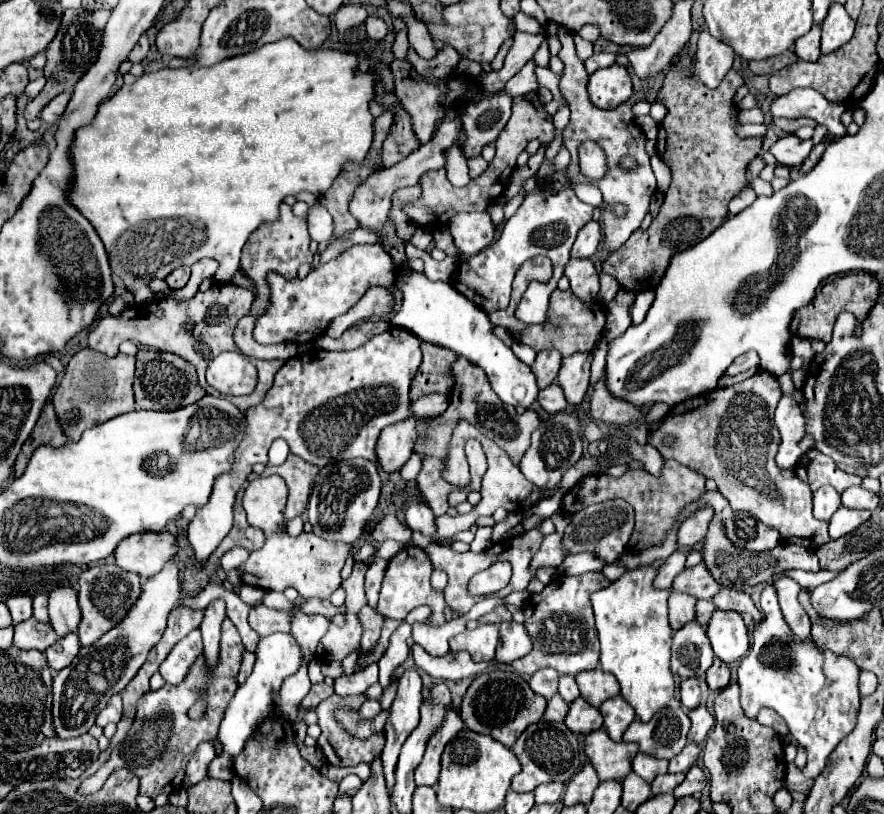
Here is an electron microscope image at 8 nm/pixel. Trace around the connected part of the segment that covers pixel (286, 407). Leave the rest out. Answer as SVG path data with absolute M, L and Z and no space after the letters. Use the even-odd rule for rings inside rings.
M390 327L384 333L372 337L366 345L358 347L356 351L318 351L314 349L312 359L302 361L302 355L296 355L284 363L284 367L276 373L274 385L270 393L266 393L266 399L250 407L248 413L248 433L244 441L240 443L240 449L236 451L236 469L232 473L226 473L224 477L216 479L212 497L204 509L196 513L192 523L188 525L188 541L192 547L192 555L196 561L206 561L214 553L214 549L220 545L220 541L228 535L232 529L232 505L236 491L246 481L248 473L252 471L254 463L266 463L268 461L268 449L276 437L282 437L294 455L300 455L312 465L326 467L336 461L364 457L376 461L374 447L380 431L392 423L404 421L410 417L410 385L412 379L422 363L420 353L420 339L414 333L408 333L400 327Z

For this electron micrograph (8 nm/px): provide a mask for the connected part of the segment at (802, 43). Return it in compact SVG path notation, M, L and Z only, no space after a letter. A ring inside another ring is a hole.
M812 25L812 29L796 41L794 51L802 61L816 61L820 57L820 25Z

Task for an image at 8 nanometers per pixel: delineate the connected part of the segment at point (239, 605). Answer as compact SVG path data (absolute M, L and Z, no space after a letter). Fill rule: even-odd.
M174 559L164 567L160 573L156 573L152 579L146 579L142 583L142 595L140 601L136 601L136 607L132 607L132 613L124 617L116 629L110 629L96 645L80 649L76 661L72 661L68 667L58 671L54 677L54 707L52 707L52 723L54 731L60 739L70 739L70 737L80 737L84 735L96 721L96 715L104 709L106 701L114 695L120 693L138 673L138 669L144 665L148 651L160 641L164 629L166 629L166 617L172 611L174 605L188 605L188 607L198 607L204 609L212 599L224 599L228 603L228 619L236 626L246 651L256 651L259 642L258 633L254 633L248 625L248 607L244 601L240 601L238 595L226 591L222 585L212 583L210 595L182 595L180 593L180 577L178 577L178 567L174 565Z

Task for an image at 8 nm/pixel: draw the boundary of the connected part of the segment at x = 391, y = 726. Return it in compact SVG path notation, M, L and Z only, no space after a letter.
M406 669L398 679L398 693L392 703L392 713L388 717L386 725L386 747L382 751L382 763L384 763L384 775L386 785L392 789L394 771L398 753L408 739L408 735L418 727L420 723L420 705L422 705L422 677L416 669Z

